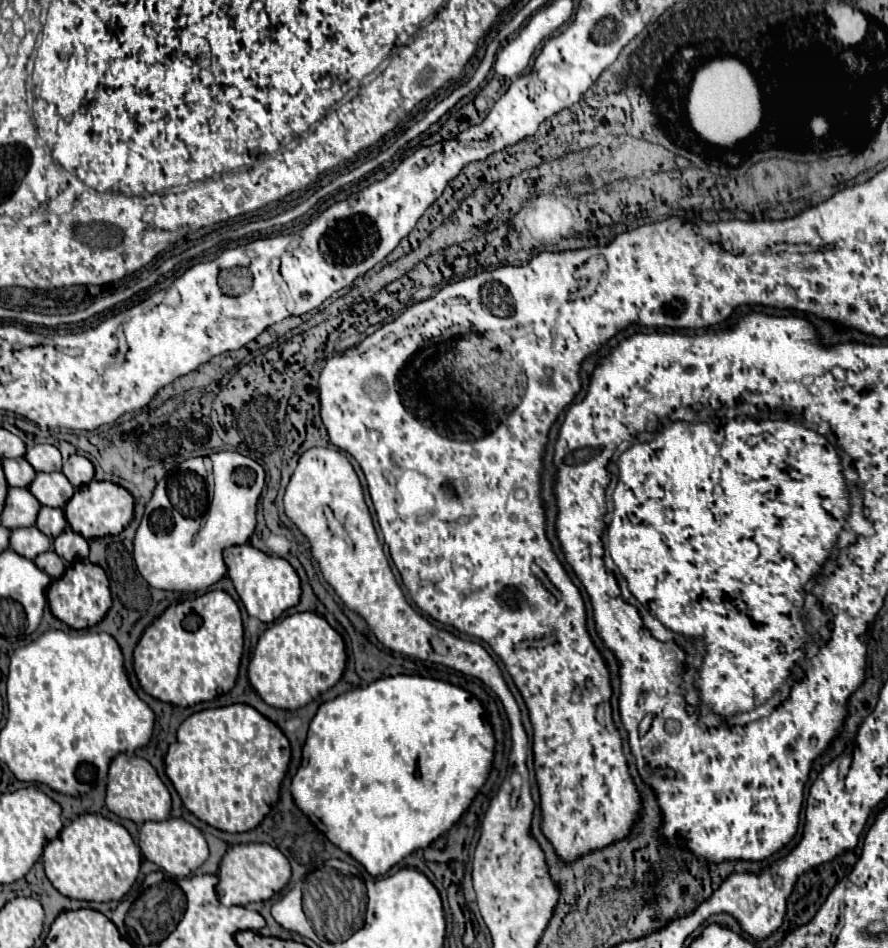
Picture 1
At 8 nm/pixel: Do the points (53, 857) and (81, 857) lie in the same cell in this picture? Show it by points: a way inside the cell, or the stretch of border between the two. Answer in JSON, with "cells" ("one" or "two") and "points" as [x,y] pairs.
{"cells":"one","points":[[66,852]]}

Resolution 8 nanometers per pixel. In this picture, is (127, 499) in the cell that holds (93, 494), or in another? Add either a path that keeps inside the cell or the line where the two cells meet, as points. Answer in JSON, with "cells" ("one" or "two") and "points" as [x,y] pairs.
{"cells":"one","points":[[110,488]]}

